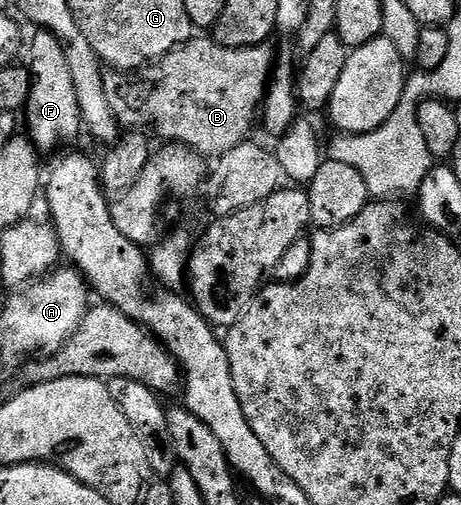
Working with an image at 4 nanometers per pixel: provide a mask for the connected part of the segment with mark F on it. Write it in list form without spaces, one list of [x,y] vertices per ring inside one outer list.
[[[45,31],[35,34],[34,58],[28,62],[31,83],[24,110],[25,132],[39,154],[46,155],[60,148],[65,141],[72,140],[78,132],[83,132],[84,126],[80,103],[76,99],[76,87],[72,83],[72,71],[68,71],[65,48],[59,45],[56,35]]]

